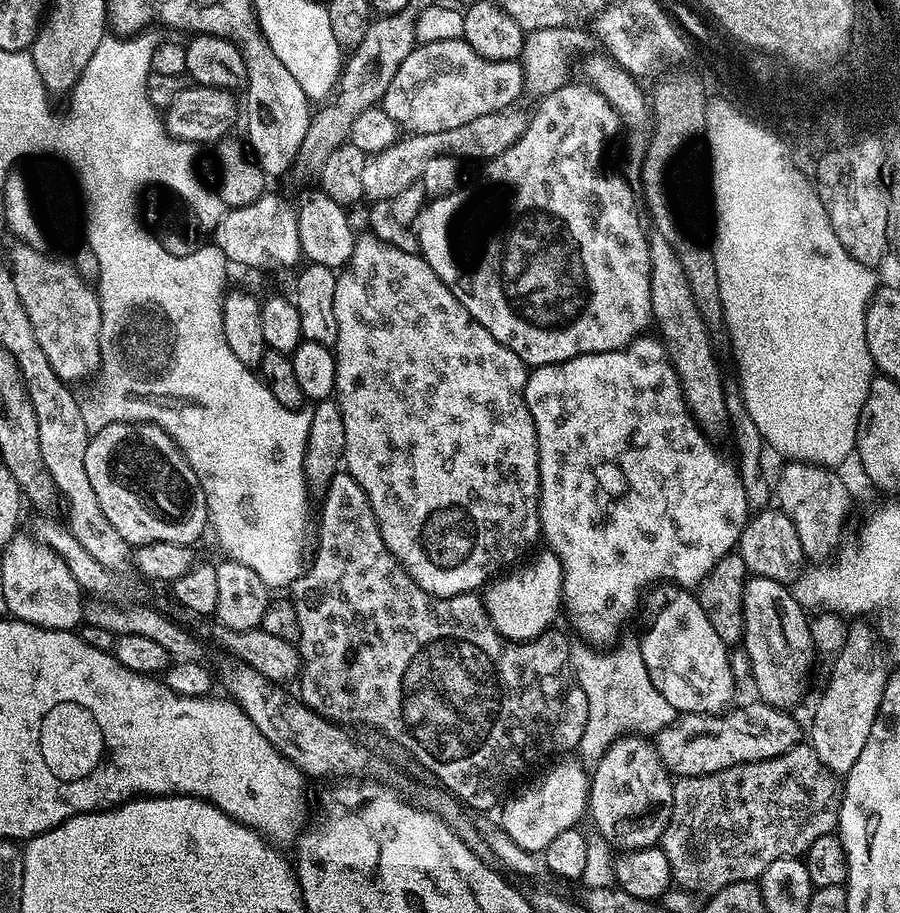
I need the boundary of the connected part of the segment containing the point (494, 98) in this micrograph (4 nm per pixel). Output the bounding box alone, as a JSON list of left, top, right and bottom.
[382,38,525,135]

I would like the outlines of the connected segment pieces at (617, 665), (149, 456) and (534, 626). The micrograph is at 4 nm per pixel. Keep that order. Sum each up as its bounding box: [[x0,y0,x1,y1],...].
[[572,642,678,766],[86,424,209,546],[483,550,564,640]]

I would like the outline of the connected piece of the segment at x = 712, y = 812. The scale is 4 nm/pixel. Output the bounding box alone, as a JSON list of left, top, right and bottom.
[659,742,842,894]

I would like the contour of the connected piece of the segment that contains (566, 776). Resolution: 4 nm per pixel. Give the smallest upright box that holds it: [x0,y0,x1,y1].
[499,758,588,854]

